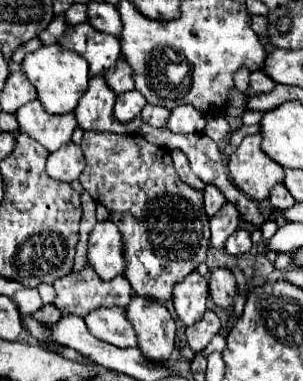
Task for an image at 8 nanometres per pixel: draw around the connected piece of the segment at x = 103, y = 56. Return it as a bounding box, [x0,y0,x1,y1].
[58,22,120,76]

